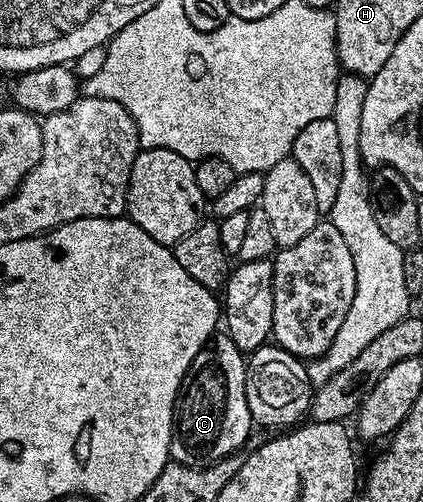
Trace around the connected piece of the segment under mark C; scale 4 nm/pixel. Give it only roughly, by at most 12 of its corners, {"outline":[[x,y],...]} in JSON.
{"outline":[[225,333],[174,400],[170,458],[207,467],[252,434],[247,356]]}

